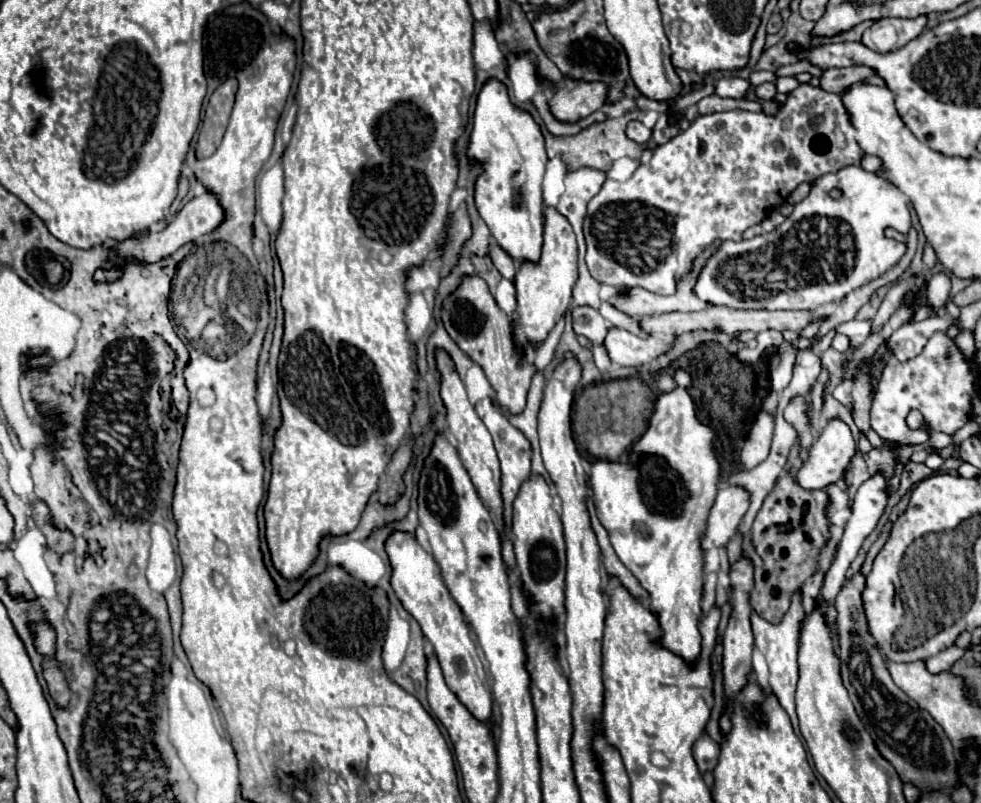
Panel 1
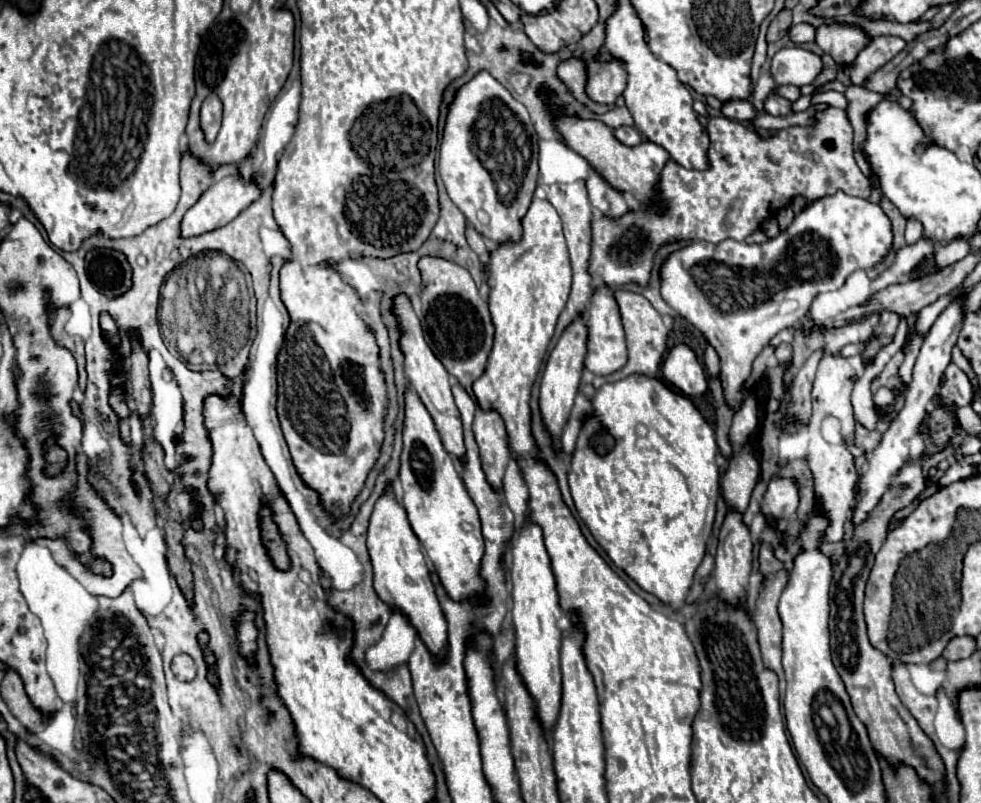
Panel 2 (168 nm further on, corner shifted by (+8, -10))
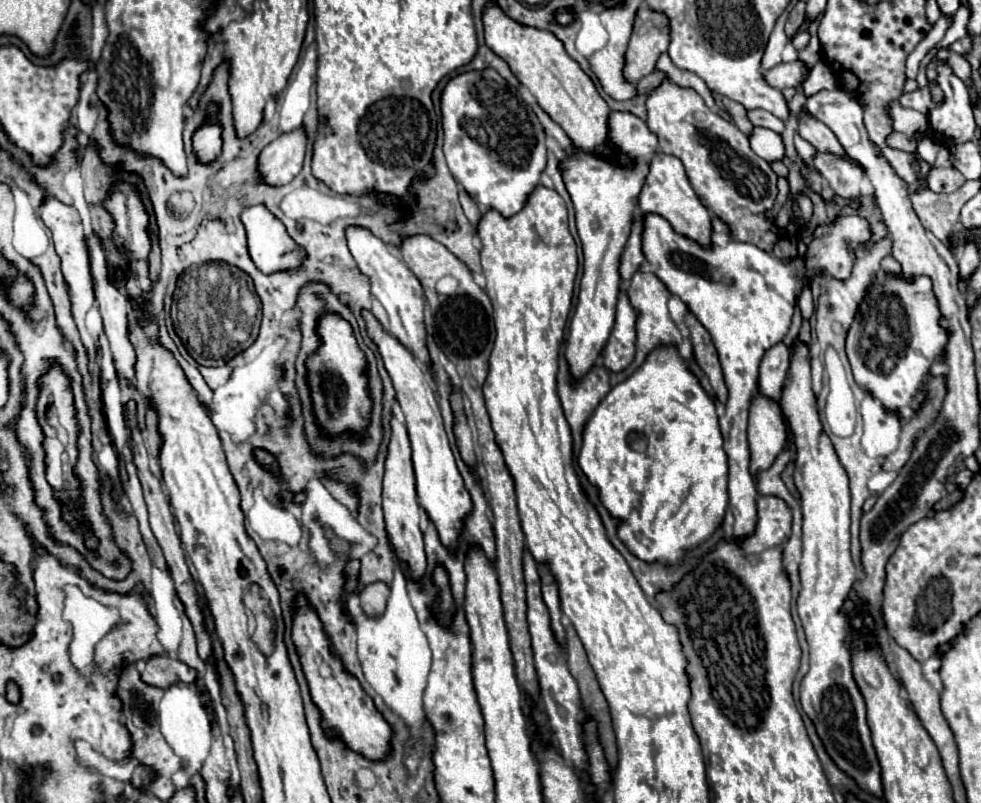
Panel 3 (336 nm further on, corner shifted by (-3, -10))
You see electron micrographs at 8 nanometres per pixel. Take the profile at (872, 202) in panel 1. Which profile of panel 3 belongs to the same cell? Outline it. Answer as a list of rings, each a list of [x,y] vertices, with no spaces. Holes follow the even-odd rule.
[[[656,214],[644,216],[642,248],[644,248],[648,262],[654,266],[656,276],[666,284],[666,288],[672,294],[676,294],[688,306],[688,310],[704,324],[704,328],[710,332],[712,342],[714,342],[718,356],[720,356],[722,370],[724,370],[724,380],[728,386],[728,400],[726,400],[724,414],[720,416],[720,428],[722,428],[722,436],[724,436],[724,450],[728,452],[728,460],[730,460],[728,494],[730,494],[730,510],[734,514],[734,542],[742,542],[750,534],[754,534],[756,522],[758,522],[758,514],[756,514],[758,490],[756,490],[756,482],[748,470],[750,452],[748,452],[746,430],[748,430],[750,402],[754,400],[754,396],[758,392],[756,382],[760,376],[760,362],[764,358],[764,352],[770,350],[774,344],[782,342],[782,338],[786,336],[786,332],[792,324],[794,306],[796,306],[804,286],[808,286],[820,274],[828,274],[836,280],[850,278],[850,270],[854,266],[854,244],[864,246],[870,238],[872,238],[872,226],[866,218],[862,218],[858,214],[842,214],[842,216],[836,216],[830,224],[820,224],[814,228],[814,234],[812,234],[812,240],[806,248],[804,258],[796,256],[792,262],[784,262],[782,258],[776,258],[774,254],[770,254],[754,244],[738,242],[738,240],[728,240],[726,246],[718,246],[718,244],[702,246],[702,244],[694,242],[692,238],[678,234],[662,216],[656,216]]]

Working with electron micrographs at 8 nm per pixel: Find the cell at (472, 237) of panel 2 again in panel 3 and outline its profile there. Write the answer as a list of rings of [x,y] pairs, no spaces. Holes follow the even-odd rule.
[[[460,188],[460,202],[462,202],[462,208],[464,208],[464,214],[466,214],[466,218],[470,220],[470,224],[476,228],[478,226],[478,222],[480,222],[480,218],[482,218],[482,212],[480,212],[480,208],[478,208],[478,204]]]

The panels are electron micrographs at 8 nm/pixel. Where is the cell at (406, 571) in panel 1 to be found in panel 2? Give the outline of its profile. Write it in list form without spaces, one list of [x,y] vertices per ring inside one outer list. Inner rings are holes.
[[[387,486],[381,498],[375,502],[367,548],[373,562],[373,580],[377,594],[383,598],[383,602],[399,608],[409,618],[409,622],[433,654],[443,654],[447,646],[447,622],[443,618],[439,600],[435,598],[435,588],[431,586],[429,568],[421,552],[421,544],[409,526],[405,508],[395,496],[395,486]]]

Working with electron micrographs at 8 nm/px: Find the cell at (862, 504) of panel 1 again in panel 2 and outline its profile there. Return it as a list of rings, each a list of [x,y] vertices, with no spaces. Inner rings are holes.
[[[965,294],[963,296],[957,296],[941,314],[939,318],[935,320],[935,324],[931,326],[929,334],[925,336],[923,340],[923,346],[919,350],[919,356],[917,356],[917,362],[913,366],[913,380],[911,384],[907,386],[907,396],[905,396],[905,406],[901,408],[901,412],[897,414],[897,418],[889,424],[889,430],[883,434],[881,438],[881,444],[867,454],[867,464],[863,468],[863,478],[861,478],[861,488],[863,488],[863,494],[859,498],[859,504],[855,508],[855,514],[853,514],[853,524],[859,524],[863,522],[863,518],[877,506],[879,498],[883,496],[883,492],[887,490],[887,486],[891,484],[891,478],[899,472],[899,468],[905,464],[905,460],[909,458],[909,440],[919,432],[919,424],[921,420],[925,418],[927,414],[927,408],[931,404],[931,398],[935,396],[935,392],[939,390],[939,384],[941,384],[941,376],[945,372],[945,368],[949,366],[951,362],[951,350],[957,342],[957,336],[961,332],[961,324],[963,324],[963,318],[965,318],[965,312],[963,312],[963,304],[965,304]]]

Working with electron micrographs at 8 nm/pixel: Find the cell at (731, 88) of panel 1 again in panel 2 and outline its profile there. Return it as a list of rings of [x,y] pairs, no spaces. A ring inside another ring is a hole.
[[[725,102],[721,112],[723,112],[723,116],[737,120],[737,122],[753,122],[757,116],[751,102]]]

